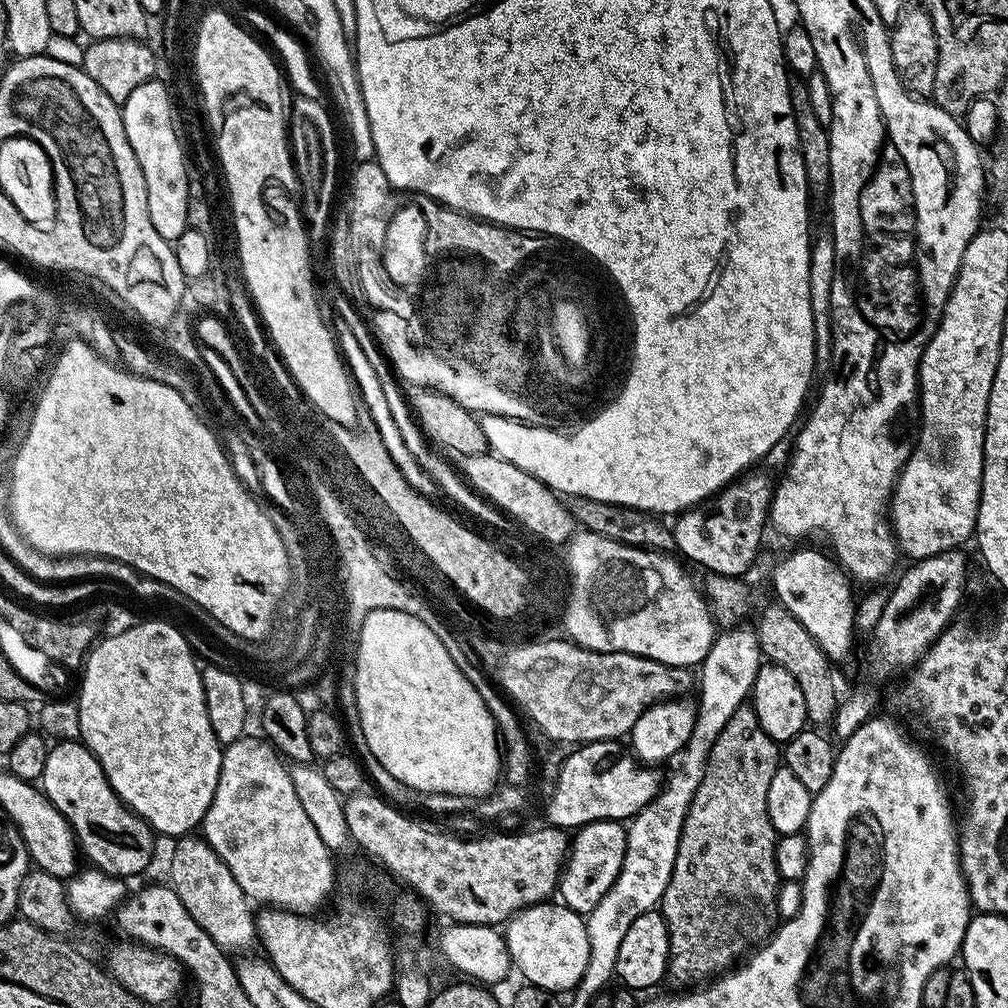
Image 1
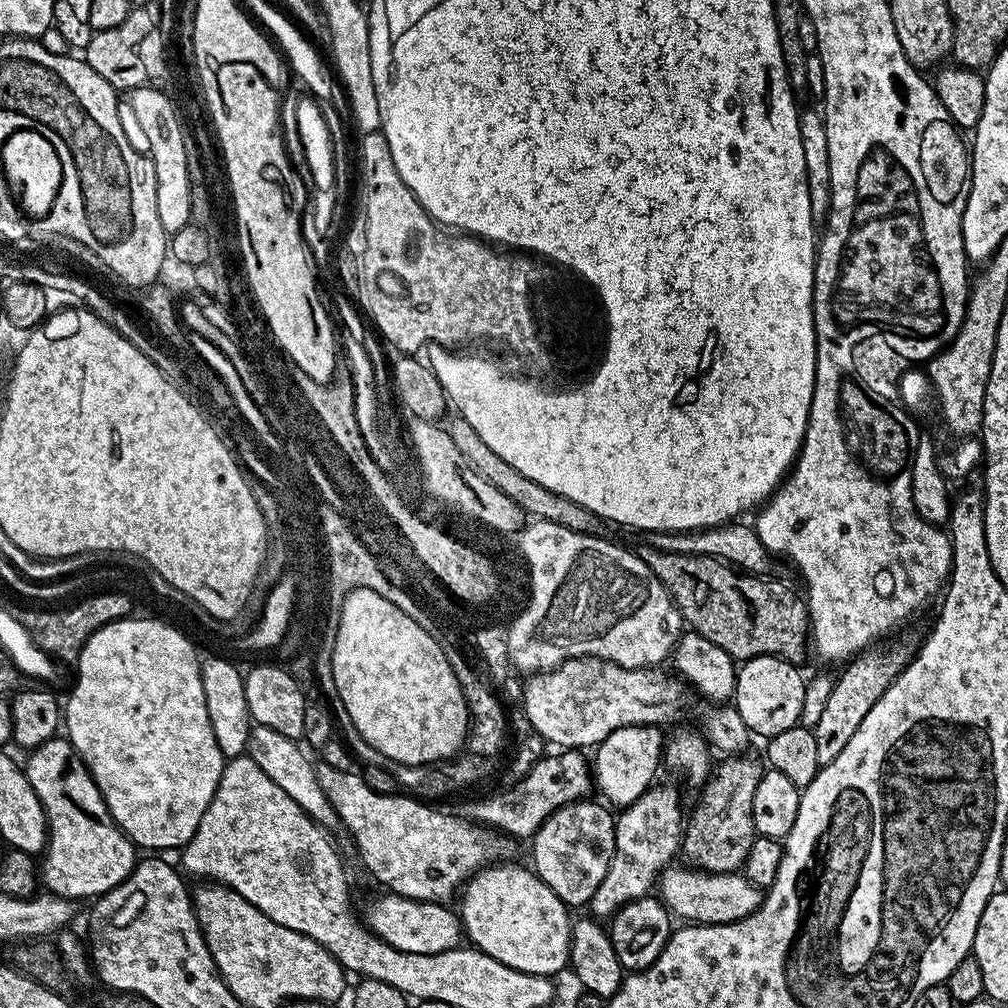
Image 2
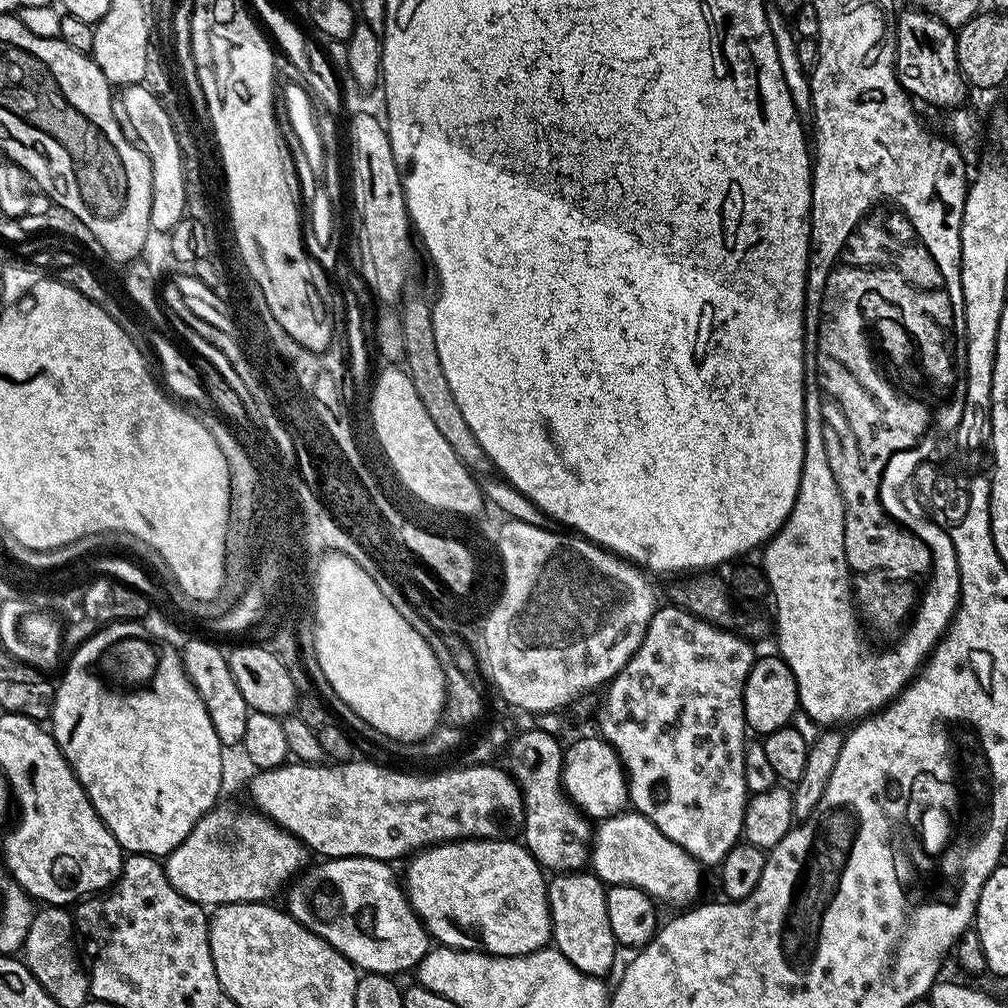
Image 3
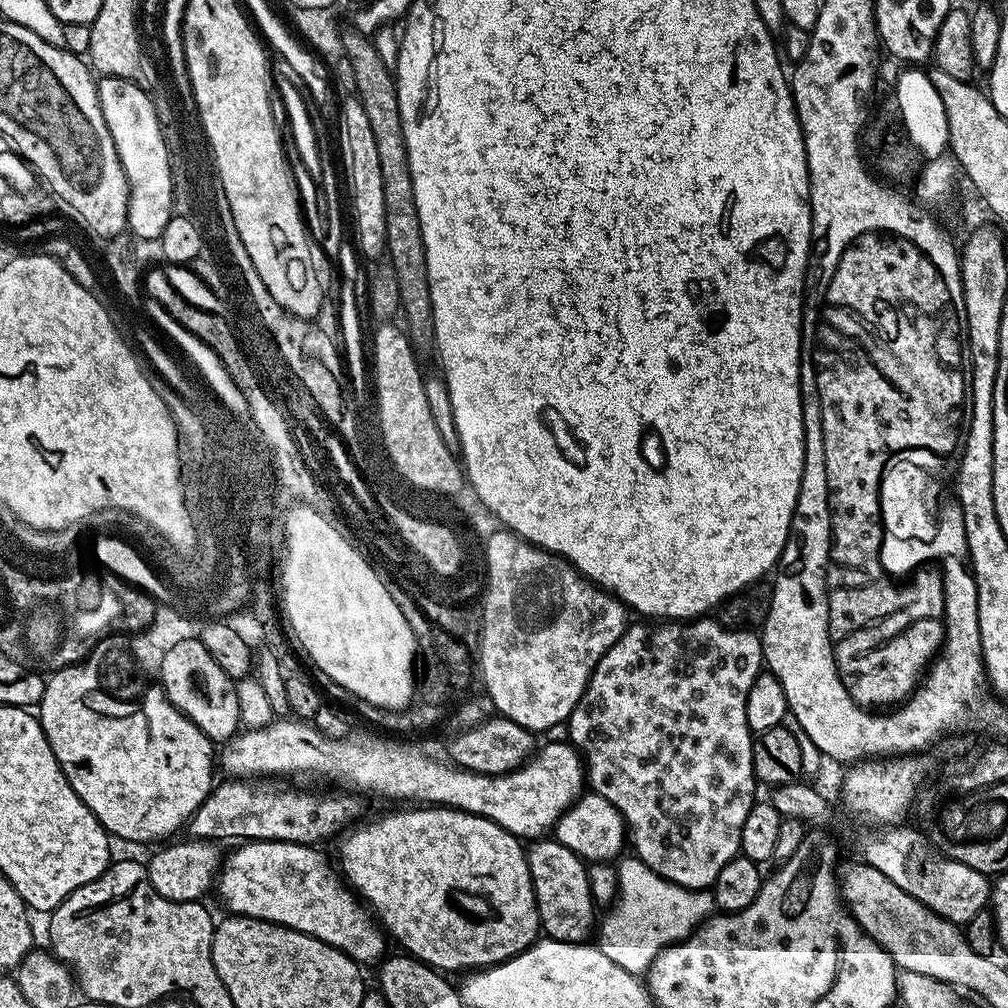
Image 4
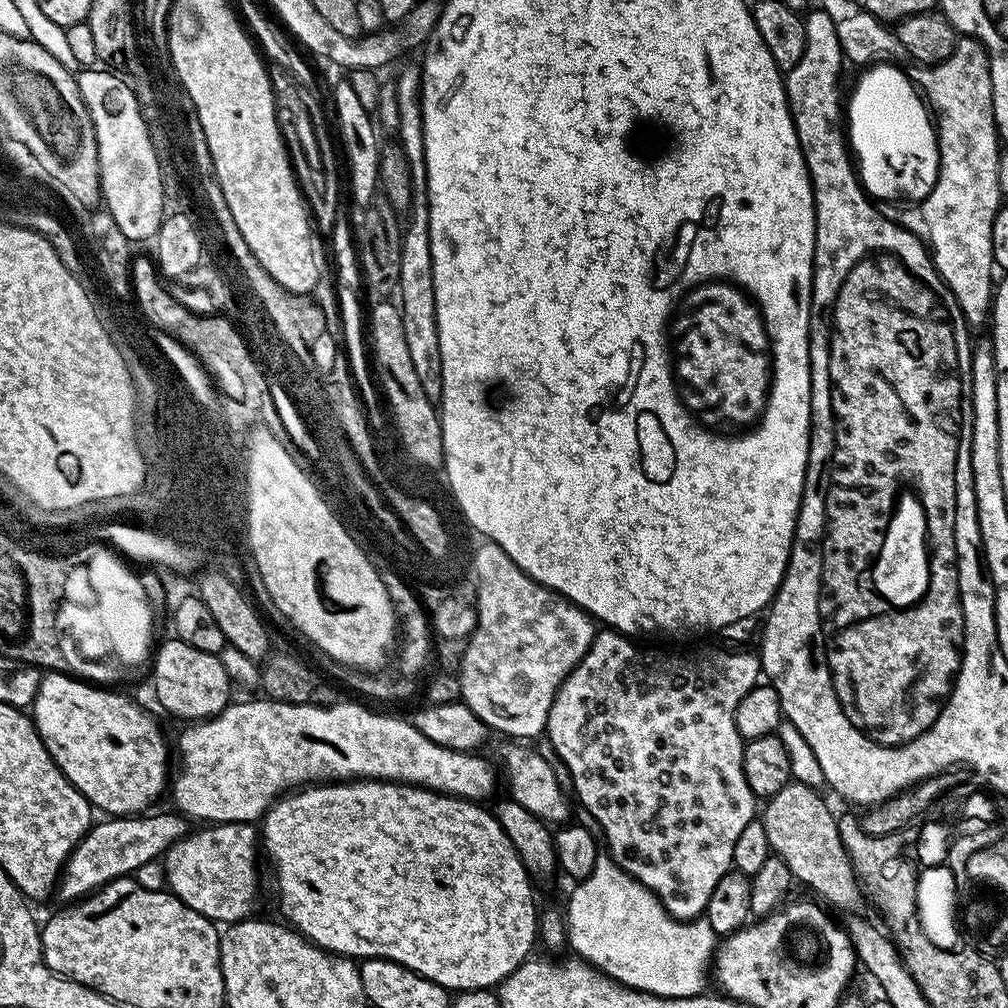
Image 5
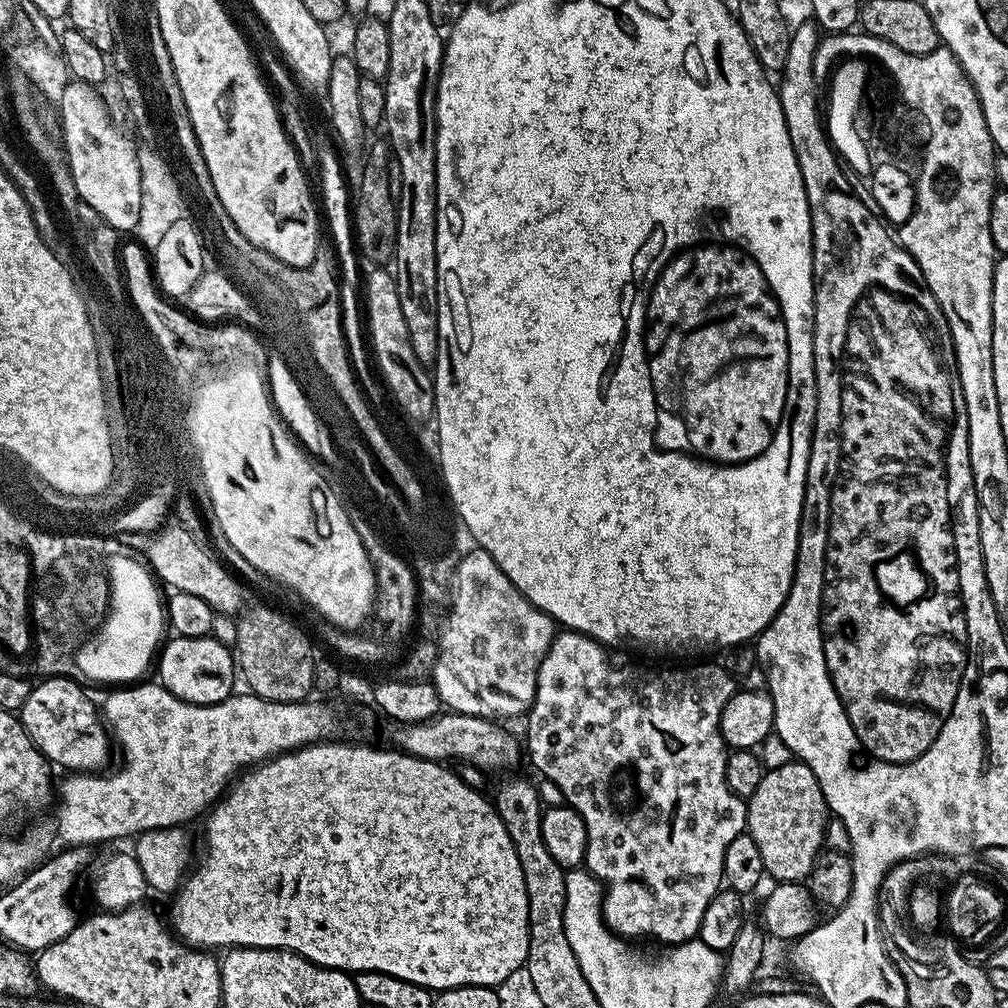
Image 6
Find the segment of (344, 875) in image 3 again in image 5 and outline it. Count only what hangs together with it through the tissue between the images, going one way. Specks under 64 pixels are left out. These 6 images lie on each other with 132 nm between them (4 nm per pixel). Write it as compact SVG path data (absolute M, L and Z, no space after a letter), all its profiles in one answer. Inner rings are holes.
M217 824L215 826L208 826L205 832L200 832L189 835L187 839L176 845L175 848L168 849L166 855L163 857L162 865L164 864L164 872L168 875L167 887L170 889L172 895L177 896L180 901L186 906L190 906L190 910L194 910L198 914L202 914L208 920L215 922L220 926L227 926L236 923L237 920L247 920L253 915L252 907L256 904L256 846L258 850L258 836L252 833L253 825L247 824Z

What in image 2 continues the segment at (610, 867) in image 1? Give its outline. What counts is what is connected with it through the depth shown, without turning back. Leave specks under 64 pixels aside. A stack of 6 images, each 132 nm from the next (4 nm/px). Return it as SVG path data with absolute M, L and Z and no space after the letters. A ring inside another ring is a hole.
M592 798L567 804L548 816L530 840L530 864L537 878L546 882L546 886L550 886L550 890L554 890L554 894L558 894L558 898L572 910L583 904L584 907L591 905L594 890L602 886L602 878L606 878L606 870L610 870L610 862L614 858L616 816L611 807L600 804L595 804Z

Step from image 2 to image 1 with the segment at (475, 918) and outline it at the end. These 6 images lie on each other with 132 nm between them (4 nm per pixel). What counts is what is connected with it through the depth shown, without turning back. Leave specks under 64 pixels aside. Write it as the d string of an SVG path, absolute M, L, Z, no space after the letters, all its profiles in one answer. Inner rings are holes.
M563 902L552 903L523 908L507 921L502 935L515 971L521 972L527 983L545 988L547 992L568 994L579 985L582 974L586 974L590 962L590 938L586 934L585 917L570 910Z

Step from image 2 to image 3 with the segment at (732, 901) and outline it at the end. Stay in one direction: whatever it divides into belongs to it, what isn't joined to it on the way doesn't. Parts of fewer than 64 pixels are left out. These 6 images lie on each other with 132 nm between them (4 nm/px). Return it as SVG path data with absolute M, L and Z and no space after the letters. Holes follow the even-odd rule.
M635 810L619 812L616 816L609 816L607 820L601 820L595 825L590 868L599 880L604 881L605 885L634 886L660 902L669 900L672 904L687 905L695 901L697 899L695 896L700 892L700 871L702 871L700 861L695 860L689 852L682 850L674 842L670 842L670 838L666 838L666 834L662 834L662 830L654 826L654 822L650 822Z

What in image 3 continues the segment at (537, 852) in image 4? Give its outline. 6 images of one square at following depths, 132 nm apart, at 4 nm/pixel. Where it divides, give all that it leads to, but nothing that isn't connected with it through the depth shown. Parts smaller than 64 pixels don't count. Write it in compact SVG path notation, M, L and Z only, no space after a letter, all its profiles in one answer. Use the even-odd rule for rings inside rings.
M591 870L562 872L553 875L546 884L548 890L548 913L552 919L551 943L582 974L607 977L607 972L616 964L618 945L610 930L610 918L606 914L608 888L603 880Z

